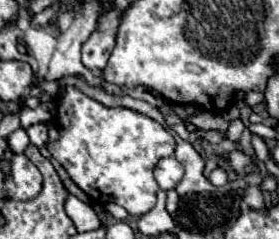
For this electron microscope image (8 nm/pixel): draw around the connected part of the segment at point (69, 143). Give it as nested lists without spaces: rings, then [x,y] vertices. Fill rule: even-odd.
[[[65,87],[59,93],[55,125],[59,139],[47,143],[47,149],[93,203],[117,203],[135,217],[153,209],[159,191],[153,169],[159,159],[171,157],[175,151],[175,139],[167,129],[151,117],[127,107],[107,107],[77,87]]]

